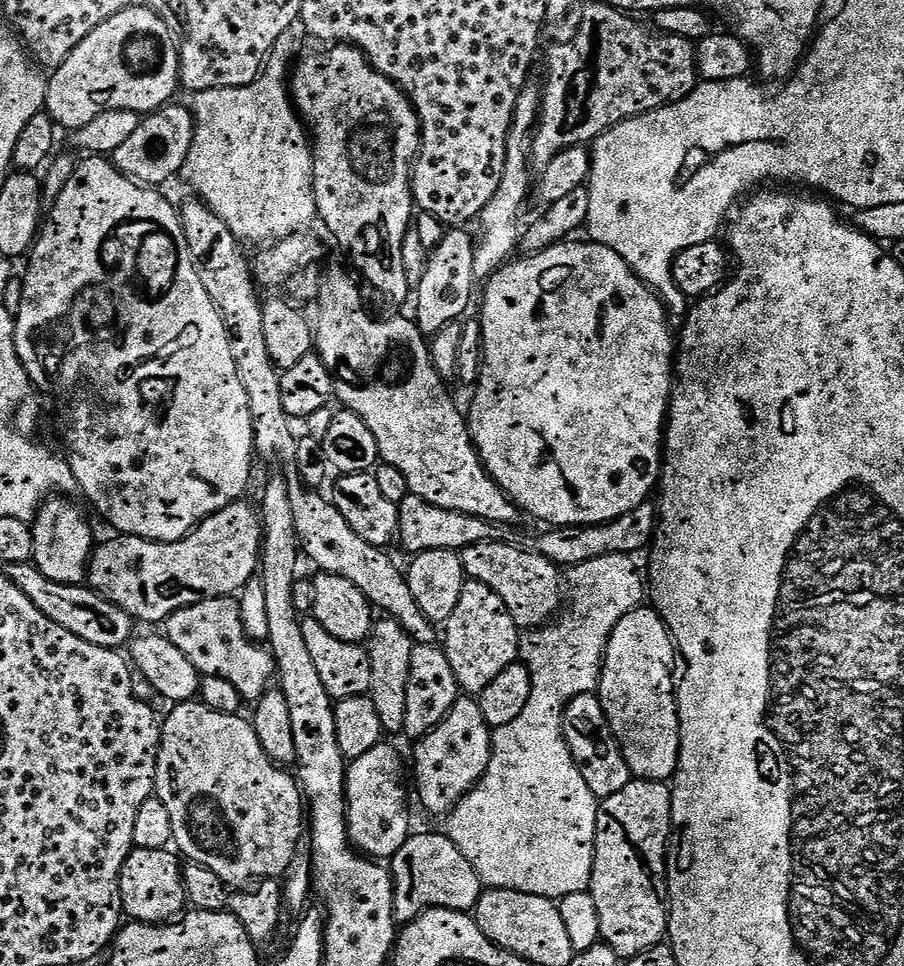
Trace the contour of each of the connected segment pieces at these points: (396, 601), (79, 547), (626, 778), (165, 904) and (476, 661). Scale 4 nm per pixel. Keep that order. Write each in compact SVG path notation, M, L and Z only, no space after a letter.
M296 472L287 475L290 505L294 513L294 524L301 551L312 558L315 567L323 573L334 573L354 583L362 590L370 604L386 611L391 619L400 622L403 629L416 644L433 644L437 641L435 623L418 606L417 599L410 591L405 573L394 564L385 549L366 542L361 535L342 517L335 503L326 500L321 491L312 489L301 480Z
M52 494L37 510L32 524L34 550L32 560L46 578L59 584L84 584L88 565L92 559L92 528L84 517L84 512L71 499L60 494Z
M580 692L568 703L564 711L564 737L582 778L586 778L586 786L590 786L597 801L618 794L618 790L634 778L626 758L620 753L620 743L608 724L596 692Z
M133 847L122 866L120 897L124 903L123 915L133 921L141 924L166 924L175 921L186 908L181 857L171 847L158 850Z
M469 579L465 583L462 598L458 598L458 606L454 606L454 614L448 616L443 628L442 647L444 653L465 693L479 694L484 692L486 686L490 686L490 682L494 678L498 678L498 674L502 674L502 670L506 670L506 666L517 663L522 639L521 629L516 627L514 618L510 618L510 610L506 610L506 602L490 586L478 580Z

